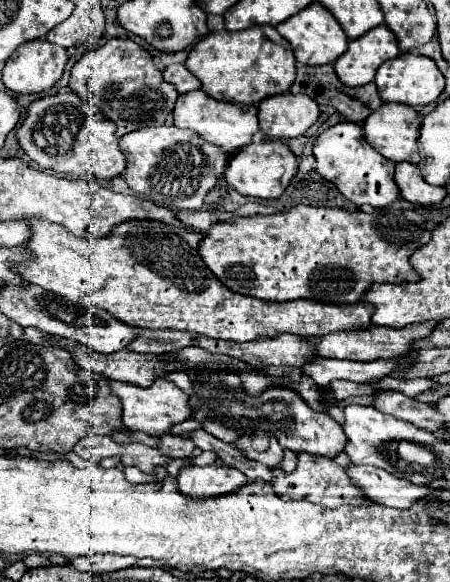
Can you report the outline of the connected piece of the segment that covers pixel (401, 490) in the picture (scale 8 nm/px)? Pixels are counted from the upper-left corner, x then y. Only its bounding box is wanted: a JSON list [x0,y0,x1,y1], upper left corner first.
[345,465,433,509]

